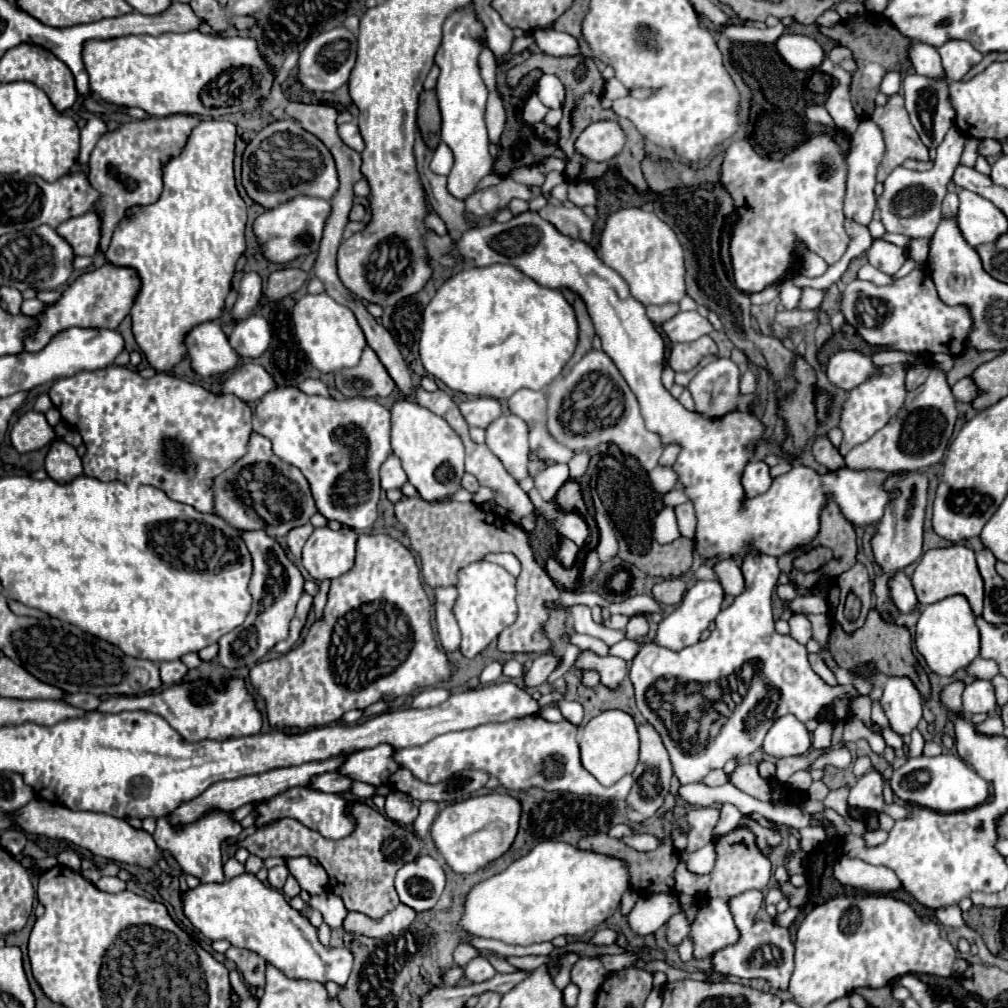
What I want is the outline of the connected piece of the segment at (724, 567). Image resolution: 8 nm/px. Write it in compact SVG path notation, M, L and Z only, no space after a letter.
M725 558L725 560L717 562L713 566L713 570L715 570L715 574L717 574L717 578L719 578L719 582L727 594L739 596L743 592L743 588L745 588L743 574L741 574L739 564L733 558Z

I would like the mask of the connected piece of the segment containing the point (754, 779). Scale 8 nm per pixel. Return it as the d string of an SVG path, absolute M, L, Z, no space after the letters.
M739 764L731 774L731 782L741 792L745 792L757 800L763 800L763 802L773 800L773 782L761 778L753 764Z

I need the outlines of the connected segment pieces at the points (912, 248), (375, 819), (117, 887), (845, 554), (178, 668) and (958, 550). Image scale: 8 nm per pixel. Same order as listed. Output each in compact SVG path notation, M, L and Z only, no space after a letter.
M911 240L907 250L909 250L909 256L913 260L925 262L927 260L927 252L929 252L929 240Z
M359 800L346 808L345 813L357 816L357 828L353 834L341 840L323 838L319 832L303 828L303 824L295 822L293 818L281 818L275 826L259 828L245 840L239 840L237 846L247 848L251 854L261 856L263 860L271 856L309 856L319 860L329 876L331 892L343 900L345 908L349 912L361 912L379 920L383 914L395 910L395 906L401 904L395 890L395 874L403 864L413 862L425 844L413 834L413 830L399 826Z
M103 876L97 882L97 888L103 890L103 892L109 892L109 894L117 894L117 892L125 890L125 882L119 880L119 878L115 878L115 876Z
M827 502L827 506L823 506L819 534L813 538L811 546L817 544L823 544L833 550L831 562L827 562L827 568L823 568L825 572L837 572L839 576L841 572L849 570L855 564L855 556L857 556L855 530L853 524L847 522L847 518L843 518L835 502Z
M181 660L175 662L161 662L159 664L159 672L161 672L161 680L163 686L171 686L175 682L181 682L187 674L187 666Z
M955 544L949 548L935 548L925 552L925 556L921 558L921 562L917 564L913 576L911 576L913 588L917 592L917 598L923 606L939 602L947 596L953 594L961 594L969 600L971 610L975 616L981 616L983 610L983 578L977 570L977 562L975 562L975 552L963 544Z

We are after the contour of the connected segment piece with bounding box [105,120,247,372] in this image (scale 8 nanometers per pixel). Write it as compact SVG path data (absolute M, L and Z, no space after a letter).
M203 120L191 134L185 150L181 152L181 156L173 158L167 166L165 166L165 174L163 174L163 194L161 198L145 208L135 208L127 218L123 218L119 222L119 226L113 232L111 238L111 246L105 254L105 258L113 264L121 264L121 266L131 266L137 270L139 278L141 278L141 292L135 300L135 306L131 310L131 318L133 318L133 336L141 348L143 354L147 354L147 362L157 370L157 372L171 372L173 366L187 356L187 346L183 346L183 338L187 338L187 330L191 330L191 326L199 326L199 322L209 322L209 320L219 320L221 314L225 312L225 298L231 290L231 280L235 276L235 264L239 260L239 256L245 250L245 222L247 222L247 206L243 202L243 198L237 192L235 186L235 176L233 176L233 148L235 148L235 124L231 122L223 122L223 120Z

